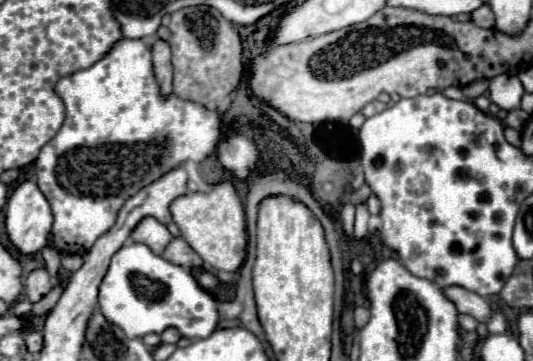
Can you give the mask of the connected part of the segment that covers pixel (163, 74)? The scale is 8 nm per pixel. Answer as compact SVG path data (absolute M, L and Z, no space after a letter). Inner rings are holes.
M157 38L153 48L153 66L155 66L155 76L157 82L161 86L163 94L171 94L171 80L173 80L173 70L171 70L171 50L169 50L169 42Z

